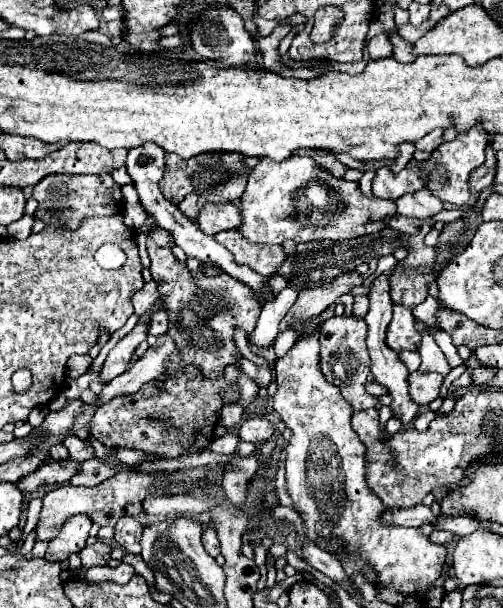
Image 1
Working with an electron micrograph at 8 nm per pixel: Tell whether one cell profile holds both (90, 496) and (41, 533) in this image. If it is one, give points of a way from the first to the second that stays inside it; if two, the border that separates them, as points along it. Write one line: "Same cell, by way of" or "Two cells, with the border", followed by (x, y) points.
Same cell, by way of (60, 508)

